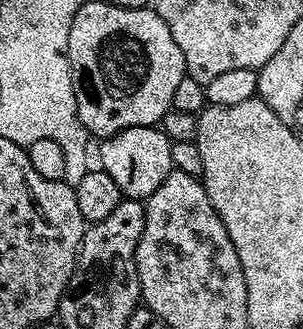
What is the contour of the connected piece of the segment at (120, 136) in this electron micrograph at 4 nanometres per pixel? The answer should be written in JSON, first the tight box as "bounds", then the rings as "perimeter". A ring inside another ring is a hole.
{"bounds":[98,126,174,200],"perimeter":[[[157,126],[124,129],[115,135],[105,136],[101,140],[101,143],[102,148],[98,151],[98,159],[102,162],[99,163],[101,170],[106,171],[108,177],[112,177],[112,181],[116,181],[116,185],[120,185],[120,189],[125,198],[146,200],[149,195],[156,193],[156,189],[160,189],[164,177],[168,177],[170,172],[174,170],[172,142],[166,136],[165,132]]]}

